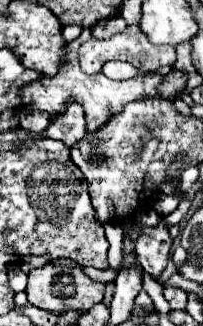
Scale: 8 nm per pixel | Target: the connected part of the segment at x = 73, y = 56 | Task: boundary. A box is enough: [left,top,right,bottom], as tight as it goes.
[21,51,163,133]

